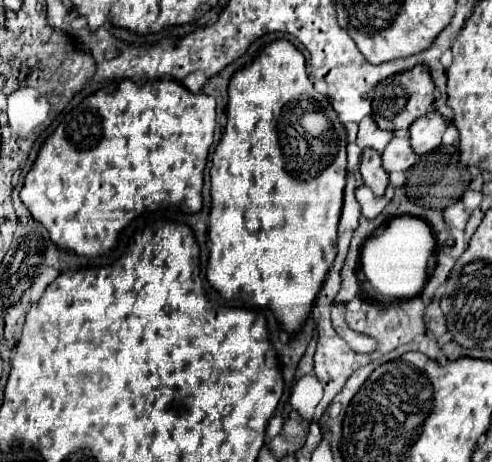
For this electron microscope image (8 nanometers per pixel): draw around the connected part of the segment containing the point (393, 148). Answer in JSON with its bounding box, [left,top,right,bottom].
[383,133,417,171]

